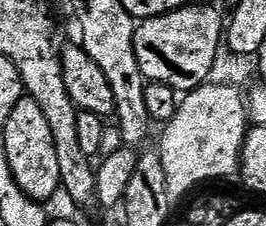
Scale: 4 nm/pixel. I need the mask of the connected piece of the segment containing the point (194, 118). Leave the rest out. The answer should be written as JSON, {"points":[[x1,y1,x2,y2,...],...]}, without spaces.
{"points":[[205,84,187,91,177,105,176,117,163,127,164,135,158,146,170,198,186,197,199,182,228,178,231,174,233,177,239,171,240,153,249,129,248,108,241,87]]}

